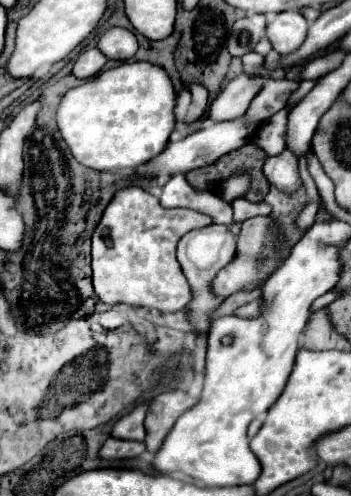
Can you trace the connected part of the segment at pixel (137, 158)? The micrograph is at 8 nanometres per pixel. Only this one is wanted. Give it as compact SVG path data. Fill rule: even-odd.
M124 62L120 66L96 74L82 86L70 88L62 98L56 122L72 156L76 156L76 160L80 160L80 164L84 164L86 168L100 172L136 170L140 164L158 156L158 152L162 152L162 148L166 146L170 132L176 124L172 112L174 104L176 92L164 68L154 66L150 62Z

